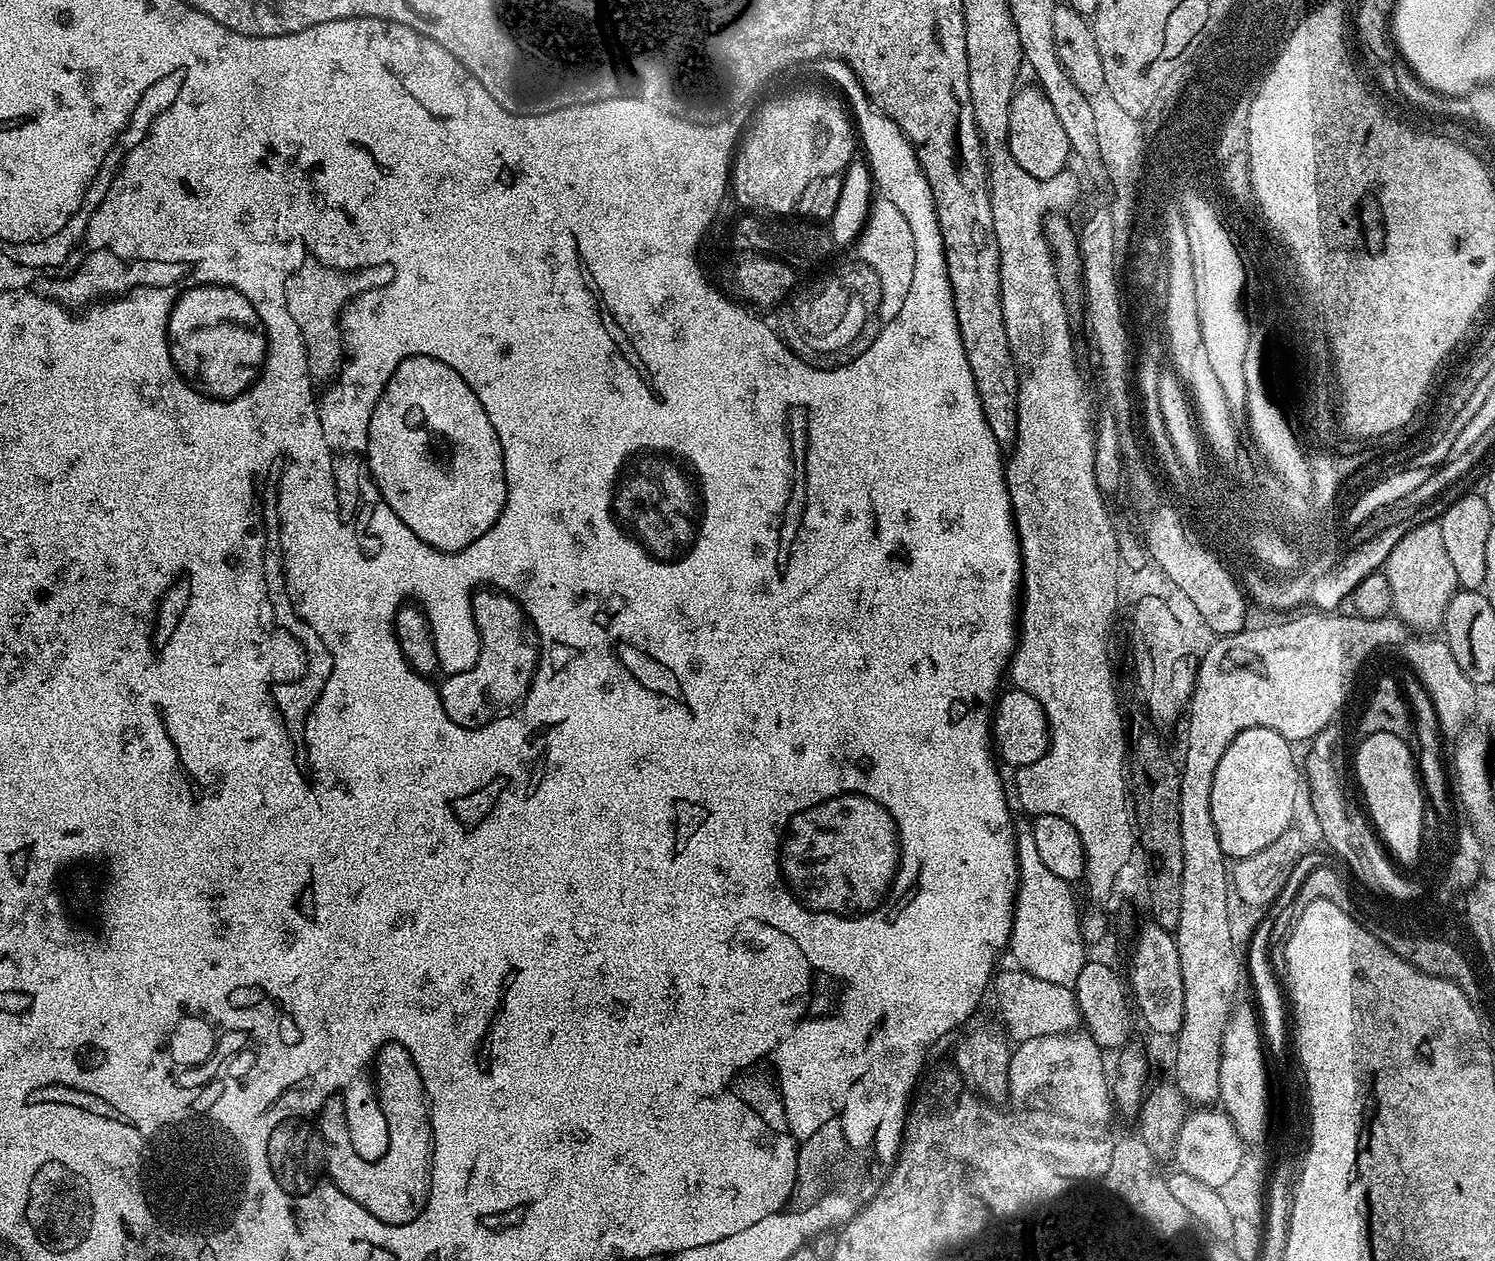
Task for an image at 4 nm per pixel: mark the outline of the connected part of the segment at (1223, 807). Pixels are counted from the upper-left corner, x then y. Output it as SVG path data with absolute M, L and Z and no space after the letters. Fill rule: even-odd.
M1263 726L1242 730L1222 754L1218 768L1214 770L1214 780L1210 790L1210 814L1214 818L1214 830L1218 834L1220 848L1225 857L1233 861L1245 860L1248 856L1266 850L1283 832L1293 827L1292 815L1296 812L1298 799L1298 756L1292 753L1293 745L1282 734Z

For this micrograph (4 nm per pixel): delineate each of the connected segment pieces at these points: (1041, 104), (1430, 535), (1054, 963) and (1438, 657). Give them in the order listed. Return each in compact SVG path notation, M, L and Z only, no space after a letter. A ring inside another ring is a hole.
M1034 84L1019 87L1012 95L1010 121L1007 122L1007 142L1011 157L1028 174L1039 180L1053 181L1072 154L1066 130L1054 111L1054 106Z
M1439 523L1423 524L1410 530L1410 534L1406 534L1406 538L1402 538L1402 542L1390 550L1382 571L1390 582L1392 612L1400 623L1416 634L1435 633L1432 631L1435 628L1437 631L1443 625L1446 606L1458 590L1454 565L1450 563L1446 545L1442 543Z
M1026 816L1013 821L1013 840L1016 844L1017 887L1016 900L1013 908L1011 938L1009 940L1009 953L1017 961L1017 967L1025 971L1026 975L1048 982L1055 989L1075 989L1082 966L1087 963L1086 943L1080 930L1080 912L1076 910L1073 888L1069 881L1060 875L1051 873L1043 865L1035 845L1031 819Z
M1410 638L1401 647L1411 673L1423 685L1431 700L1437 704L1441 731L1450 736L1459 735L1467 725L1467 718L1476 706L1476 686L1466 678L1454 659L1446 640L1437 638Z

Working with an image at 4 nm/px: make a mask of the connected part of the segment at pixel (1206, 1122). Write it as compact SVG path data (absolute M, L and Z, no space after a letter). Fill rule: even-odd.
M1196 1110L1185 1115L1184 1124L1178 1130L1174 1155L1175 1167L1181 1172L1198 1178L1211 1188L1219 1188L1233 1177L1238 1164L1242 1161L1245 1143L1234 1130L1230 1118L1223 1110Z

